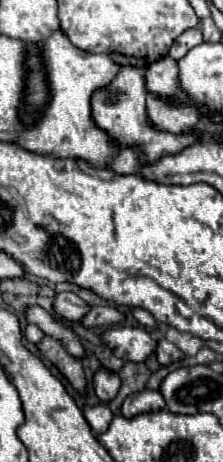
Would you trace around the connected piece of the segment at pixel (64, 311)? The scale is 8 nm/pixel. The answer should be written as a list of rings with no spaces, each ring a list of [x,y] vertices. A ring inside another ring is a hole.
[[[66,291],[66,293],[58,293],[56,295],[54,309],[66,321],[80,321],[90,311],[90,305],[86,301],[82,301],[78,295]]]

